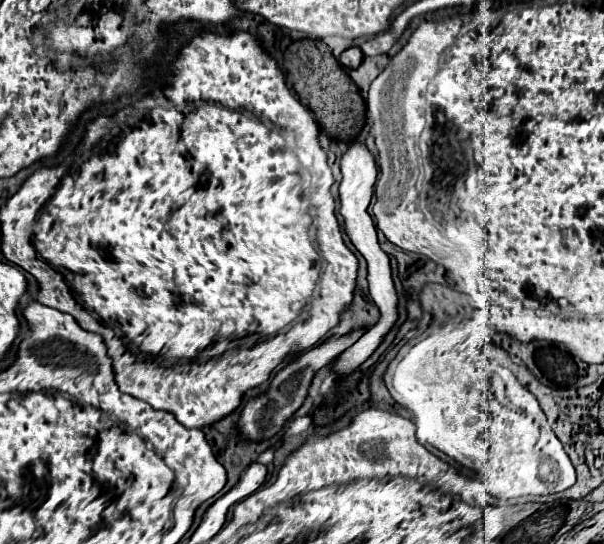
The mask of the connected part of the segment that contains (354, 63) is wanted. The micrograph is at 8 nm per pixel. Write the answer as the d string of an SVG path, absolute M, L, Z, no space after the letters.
M349 47L349 49L343 51L343 55L341 55L341 63L343 63L345 67L349 67L349 69L357 69L357 67L361 65L361 61L363 61L363 53L359 51L359 47Z

